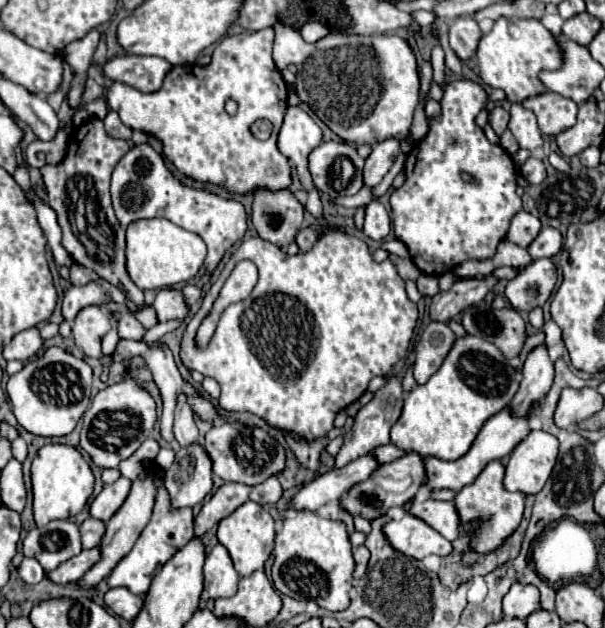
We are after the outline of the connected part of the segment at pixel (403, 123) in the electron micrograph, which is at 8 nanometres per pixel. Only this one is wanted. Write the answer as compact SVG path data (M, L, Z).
M275 23L273 59L297 67L297 83L289 105L307 103L313 113L343 141L373 145L389 137L405 139L419 105L417 59L407 39L399 35L343 35L331 31L317 43L305 43L289 25Z

